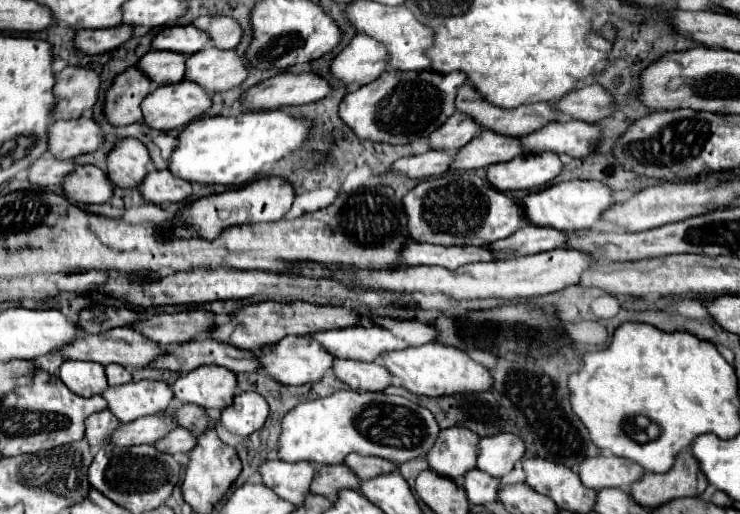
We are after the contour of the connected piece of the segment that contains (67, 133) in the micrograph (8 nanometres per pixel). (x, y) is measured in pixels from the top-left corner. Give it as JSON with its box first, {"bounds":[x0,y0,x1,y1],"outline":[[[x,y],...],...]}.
{"bounds":[48,117,102,159],"outline":[[[80,117],[72,121],[54,121],[48,127],[48,153],[56,159],[74,159],[92,153],[102,145],[102,129],[90,119]]]}

